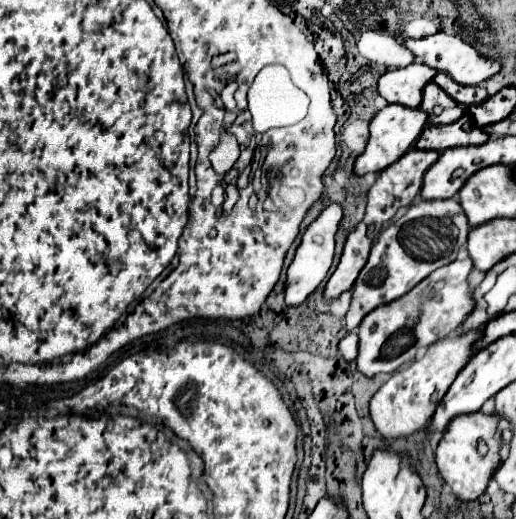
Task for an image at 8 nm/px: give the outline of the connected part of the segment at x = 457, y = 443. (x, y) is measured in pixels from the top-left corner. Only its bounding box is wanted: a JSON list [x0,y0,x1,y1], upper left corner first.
[436,413,500,501]

